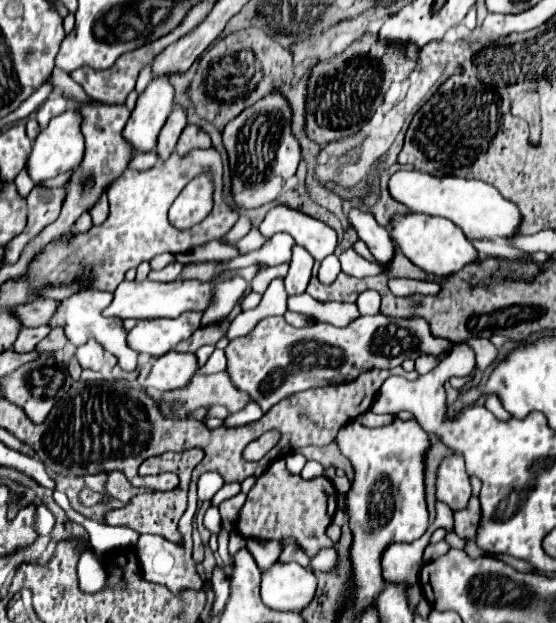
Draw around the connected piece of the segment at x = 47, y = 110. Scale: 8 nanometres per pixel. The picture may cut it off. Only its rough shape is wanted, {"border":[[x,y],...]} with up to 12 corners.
{"border":[[62,96],[48,98],[36,112],[40,128],[68,110]]}

